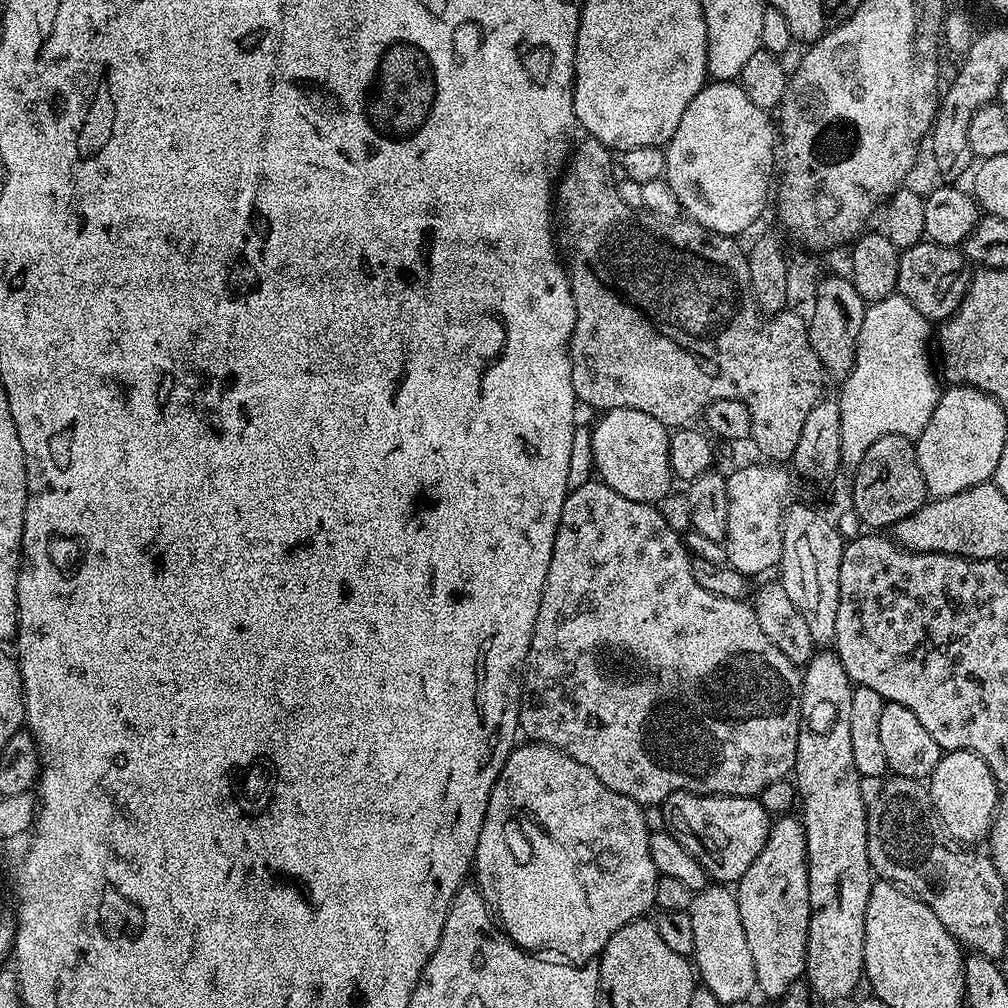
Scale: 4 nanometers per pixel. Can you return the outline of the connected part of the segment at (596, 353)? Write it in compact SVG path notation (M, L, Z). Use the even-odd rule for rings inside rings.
M584 138L580 145L577 143L571 149L567 165L558 181L558 223L554 228L554 236L558 241L558 252L566 261L568 285L572 288L576 321L572 331L570 355L572 357L572 385L577 401L581 405L589 404L592 408L607 410L609 408L629 408L642 410L642 414L650 414L650 418L658 418L664 427L675 430L681 426L688 426L692 420L701 415L713 400L734 398L740 400L746 410L752 415L751 443L756 443L756 448L764 457L772 462L791 461L794 446L798 446L798 438L802 435L802 426L810 415L810 410L821 400L826 381L826 373L820 364L818 354L814 354L814 346L808 337L808 326L805 317L795 316L791 310L775 314L762 314L752 295L754 292L750 278L750 266L745 249L739 248L737 241L731 236L723 236L702 227L695 220L687 218L661 218L649 214L644 210L637 210L626 206L622 202L619 187L612 184L612 176L608 167L613 167L614 152L602 142L591 138ZM680 256L688 256L688 316L684 313L684 296L672 289L676 276L684 272L684 260Z

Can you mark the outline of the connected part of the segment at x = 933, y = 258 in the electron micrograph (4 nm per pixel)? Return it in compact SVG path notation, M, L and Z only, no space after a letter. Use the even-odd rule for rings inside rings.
M921 242L903 249L898 262L896 292L904 296L930 322L943 322L956 313L968 293L970 261L960 248Z

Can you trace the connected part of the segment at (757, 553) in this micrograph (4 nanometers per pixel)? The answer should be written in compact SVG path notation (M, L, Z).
M748 464L745 468L734 469L732 473L729 471L726 476L728 564L749 578L760 576L771 568L773 571L779 565L784 509L794 481L793 473L787 467L764 464Z

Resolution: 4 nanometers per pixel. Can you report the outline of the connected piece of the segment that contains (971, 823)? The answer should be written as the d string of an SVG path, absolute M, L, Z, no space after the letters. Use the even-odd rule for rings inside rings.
M962 747L945 751L928 777L926 787L940 821L955 840L965 846L979 845L976 844L979 840L980 843L987 841L1001 793L990 766L986 766L982 757Z

